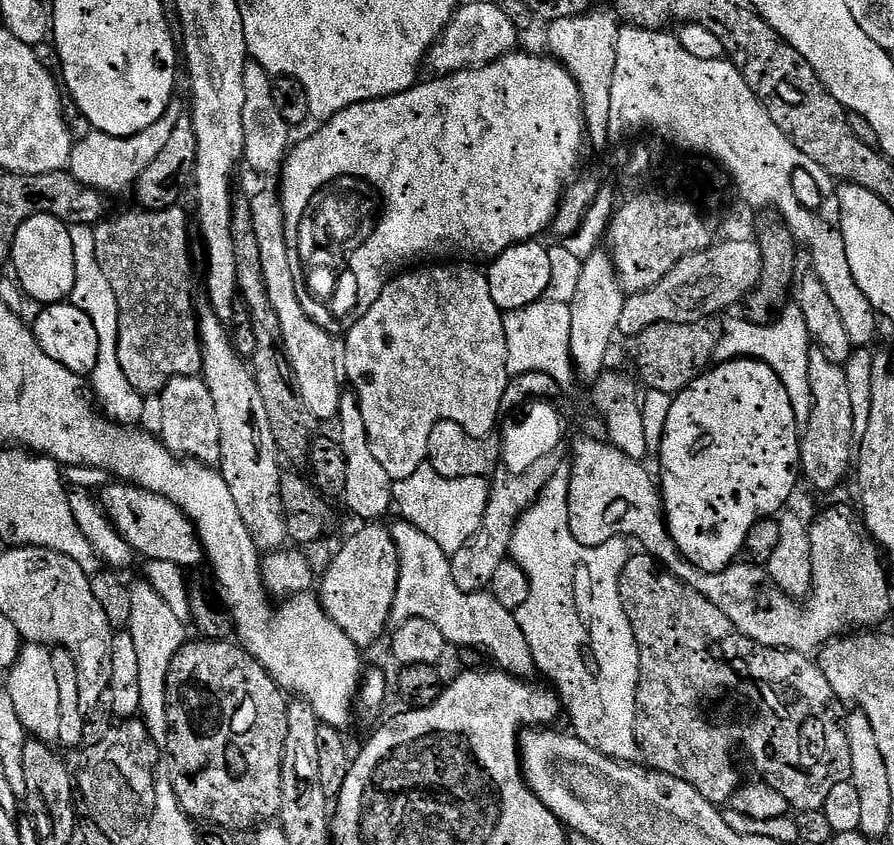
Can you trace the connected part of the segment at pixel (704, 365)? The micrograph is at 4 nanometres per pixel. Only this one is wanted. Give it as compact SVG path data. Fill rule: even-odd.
M655 324L646 326L637 336L631 337L632 344L632 364L636 367L636 372L640 375L640 380L648 388L653 388L656 392L672 392L679 394L688 385L696 381L697 376L701 375L709 367L713 359L714 333L704 328L708 326L697 326L696 324Z

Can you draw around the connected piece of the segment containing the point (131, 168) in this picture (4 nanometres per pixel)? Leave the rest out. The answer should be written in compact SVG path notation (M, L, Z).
M160 126L149 131L147 135L139 136L111 136L105 132L89 131L89 136L84 136L72 145L72 153L68 158L67 171L79 184L85 184L87 188L101 194L108 192L120 192L123 188L131 189L136 179L146 170L154 158L166 146L170 138L170 127Z

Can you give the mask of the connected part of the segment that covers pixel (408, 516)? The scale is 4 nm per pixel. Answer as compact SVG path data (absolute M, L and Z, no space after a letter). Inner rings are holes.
M421 466L414 474L410 474L410 478L395 481L391 485L392 498L407 523L424 532L437 548L451 554L478 530L480 520L484 517L484 505L488 503L490 484L485 477L440 477L435 467L428 467Z

